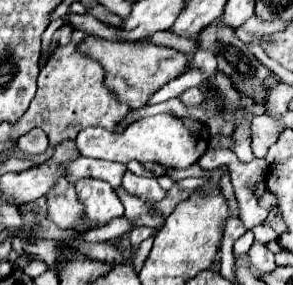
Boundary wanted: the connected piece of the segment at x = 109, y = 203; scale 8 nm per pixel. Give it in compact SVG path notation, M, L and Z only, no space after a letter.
M85 179L77 181L77 199L83 205L83 217L91 227L107 225L111 219L123 215L123 205L113 191L113 187L105 181Z

